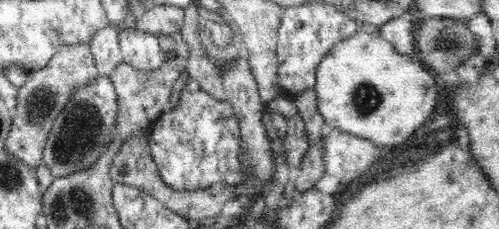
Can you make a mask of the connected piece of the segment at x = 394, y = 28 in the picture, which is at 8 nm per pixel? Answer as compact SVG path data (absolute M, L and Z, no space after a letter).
M402 16L384 22L384 26L380 26L376 31L387 42L394 45L399 53L404 52L412 61L417 61L415 28L416 25L409 17Z

